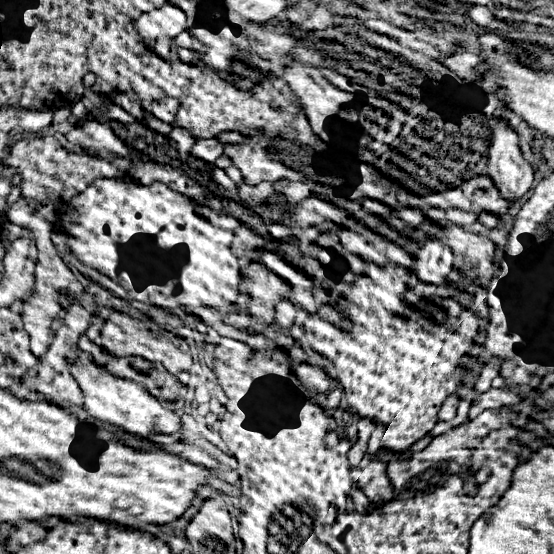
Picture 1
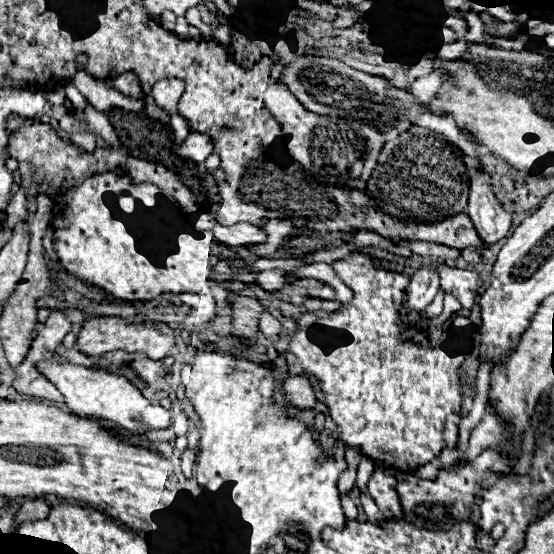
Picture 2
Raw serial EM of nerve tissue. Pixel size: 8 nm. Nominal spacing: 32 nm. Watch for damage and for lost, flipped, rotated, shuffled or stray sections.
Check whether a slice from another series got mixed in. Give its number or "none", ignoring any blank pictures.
none

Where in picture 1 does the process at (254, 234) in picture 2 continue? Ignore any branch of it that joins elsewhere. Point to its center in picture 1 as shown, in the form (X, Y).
(253, 195)

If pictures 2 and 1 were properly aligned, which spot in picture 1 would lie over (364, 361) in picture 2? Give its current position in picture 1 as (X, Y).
(378, 336)

